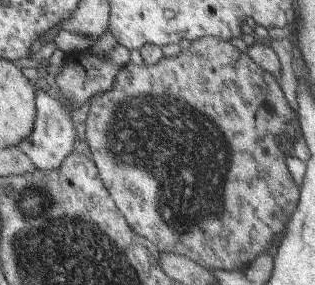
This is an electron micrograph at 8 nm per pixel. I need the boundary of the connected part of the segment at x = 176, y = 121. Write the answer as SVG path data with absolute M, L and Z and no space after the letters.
M206 36L189 44L188 49L181 49L174 56L164 56L155 64L126 64L117 73L117 79L112 89L94 97L94 103L87 116L86 140L93 161L101 173L101 178L108 186L114 201L122 210L125 220L129 221L130 225L133 225L133 228L148 241L156 244L160 252L175 253L187 257L202 267L240 269L244 263L248 263L250 259L254 259L256 255L260 255L268 249L268 243L284 229L284 221L288 219L288 215L296 207L298 189L286 171L284 155L278 151L276 137L280 133L284 133L288 137L296 135L298 133L298 119L290 111L288 103L284 101L282 91L276 85L276 81L272 79L272 75L258 69L244 52L233 47L229 41L225 42L221 38Z

